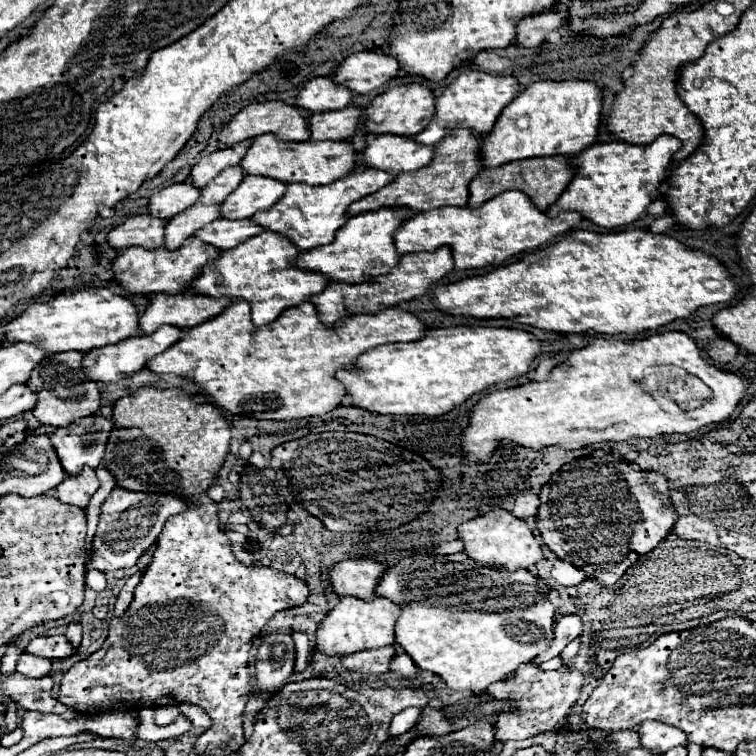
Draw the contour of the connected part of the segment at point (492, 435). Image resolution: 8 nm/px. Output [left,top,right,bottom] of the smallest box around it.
[461,333,749,463]

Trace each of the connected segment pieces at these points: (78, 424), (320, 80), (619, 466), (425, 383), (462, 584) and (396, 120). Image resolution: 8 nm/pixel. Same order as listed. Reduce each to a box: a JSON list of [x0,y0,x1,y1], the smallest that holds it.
[[51,417,113,475],[295,77,353,113],[537,449,647,585],[335,327,539,417],[375,553,555,691],[363,83,435,137]]

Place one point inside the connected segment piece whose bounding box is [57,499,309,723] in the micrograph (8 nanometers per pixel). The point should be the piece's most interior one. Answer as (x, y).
(186, 635)

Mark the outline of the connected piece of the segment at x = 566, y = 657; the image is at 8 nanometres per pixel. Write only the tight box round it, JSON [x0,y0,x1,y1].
[561,637,581,665]

